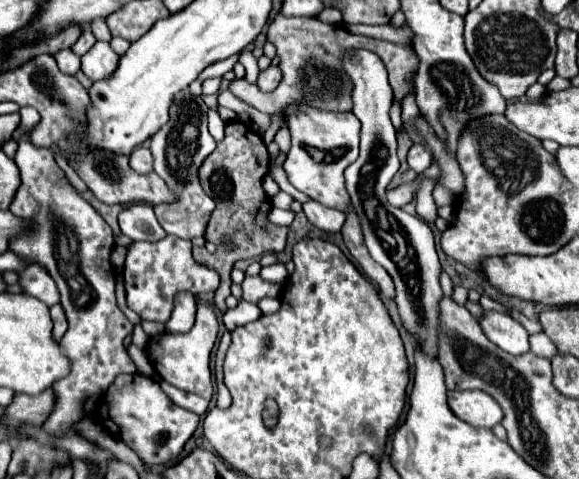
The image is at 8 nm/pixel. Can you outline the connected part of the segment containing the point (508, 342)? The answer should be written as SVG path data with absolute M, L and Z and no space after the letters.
M484 310L480 318L480 328L496 346L504 348L508 354L526 354L530 350L528 344L528 332L512 320L508 314L496 312L496 310Z

